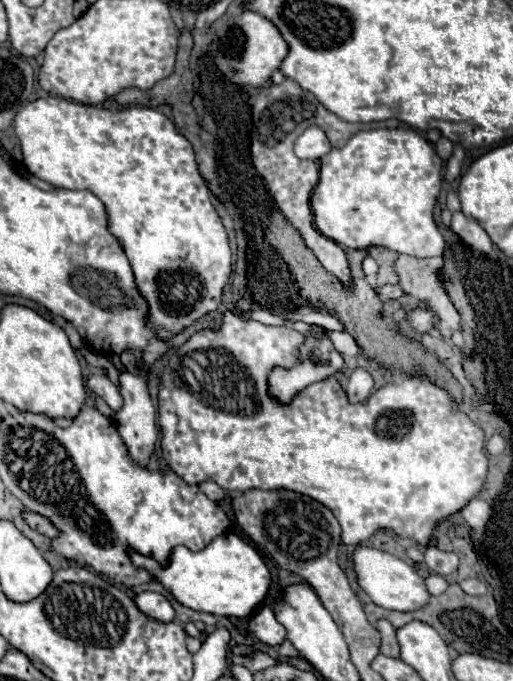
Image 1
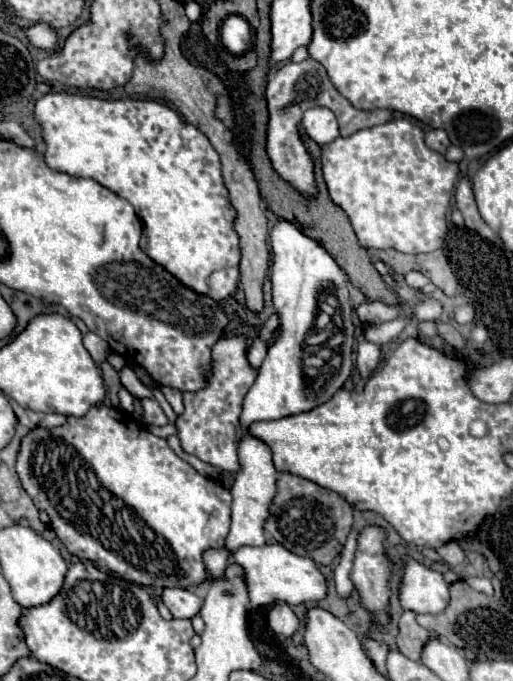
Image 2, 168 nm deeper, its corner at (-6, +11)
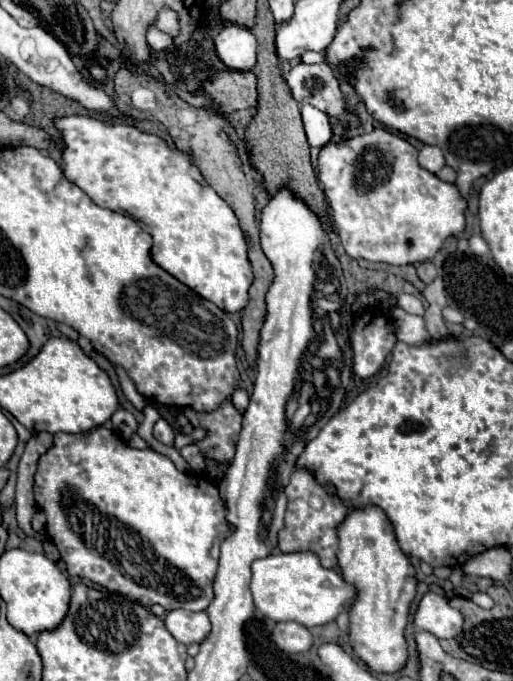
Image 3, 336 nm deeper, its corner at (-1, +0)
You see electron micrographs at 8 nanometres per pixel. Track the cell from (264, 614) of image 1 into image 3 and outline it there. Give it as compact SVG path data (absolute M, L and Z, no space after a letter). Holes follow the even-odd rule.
M289 621L289 623L277 623L273 631L273 641L277 643L279 649L287 653L303 653L313 645L313 635L305 625Z

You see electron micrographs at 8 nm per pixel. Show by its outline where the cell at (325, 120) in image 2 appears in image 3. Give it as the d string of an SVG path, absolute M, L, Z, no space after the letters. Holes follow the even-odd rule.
M303 105L301 115L303 115L303 125L305 125L309 145L323 147L331 137L331 127L329 127L327 115L313 105Z

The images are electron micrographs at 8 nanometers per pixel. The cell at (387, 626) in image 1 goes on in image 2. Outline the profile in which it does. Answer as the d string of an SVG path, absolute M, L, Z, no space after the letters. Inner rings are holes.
M404 610L400 620L398 620L398 636L396 636L396 646L398 650L408 656L410 660L418 660L420 658L420 650L422 646L432 638L430 632L426 632L416 620L414 620L414 612Z

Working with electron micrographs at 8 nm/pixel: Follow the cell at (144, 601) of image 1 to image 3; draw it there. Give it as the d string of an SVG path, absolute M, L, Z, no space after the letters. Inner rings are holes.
M175 609L165 615L165 627L183 645L203 643L211 631L211 621L205 611L193 613L185 609Z

